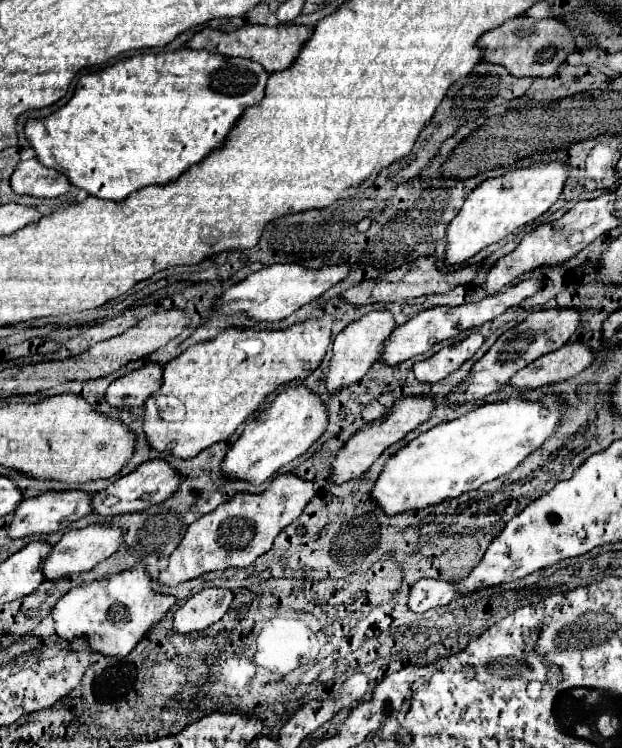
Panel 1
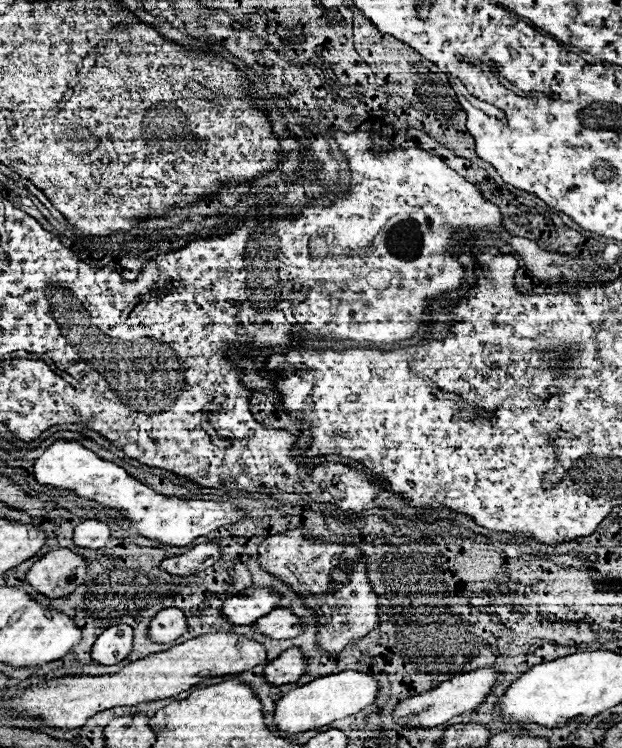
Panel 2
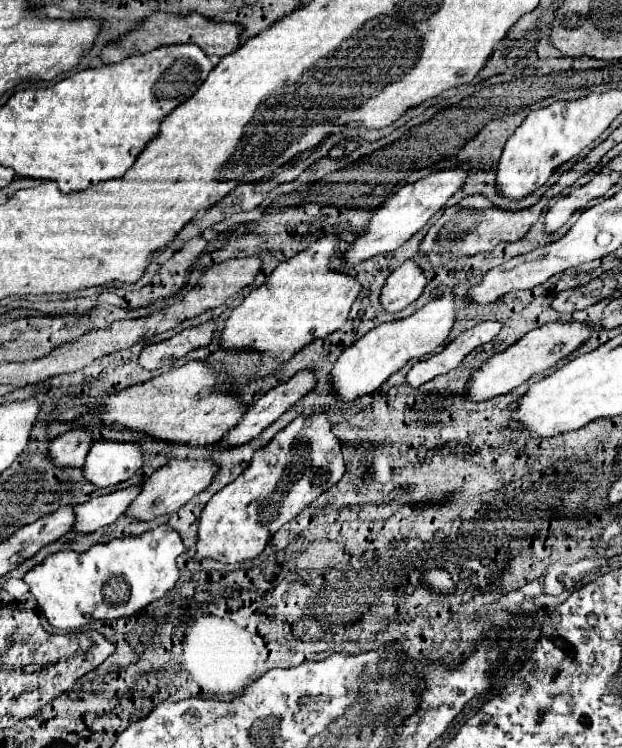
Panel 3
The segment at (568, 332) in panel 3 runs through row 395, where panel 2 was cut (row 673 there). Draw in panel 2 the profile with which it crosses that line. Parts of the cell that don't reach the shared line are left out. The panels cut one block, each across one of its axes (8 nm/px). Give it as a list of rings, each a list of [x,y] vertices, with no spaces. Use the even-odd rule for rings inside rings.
[[[484,666],[484,668],[478,668],[474,672],[458,674],[452,680],[440,682],[440,686],[430,690],[430,692],[422,692],[418,696],[402,700],[392,714],[394,714],[396,722],[402,724],[402,726],[422,726],[422,728],[442,726],[454,716],[460,716],[464,712],[476,710],[486,700],[486,696],[492,692],[498,676],[500,676],[500,672],[494,666]]]

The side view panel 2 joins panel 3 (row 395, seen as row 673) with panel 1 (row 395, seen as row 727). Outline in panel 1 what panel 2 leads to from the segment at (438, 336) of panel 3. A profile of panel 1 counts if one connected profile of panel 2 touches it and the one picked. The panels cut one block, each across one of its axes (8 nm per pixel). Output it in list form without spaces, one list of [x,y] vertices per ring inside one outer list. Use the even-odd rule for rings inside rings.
[[[304,382],[286,388],[276,394],[274,400],[246,424],[242,436],[228,450],[222,472],[232,478],[248,480],[252,484],[262,484],[272,478],[282,466],[290,464],[298,456],[302,456],[326,430],[328,426],[328,404],[320,398],[320,394],[312,392]]]

